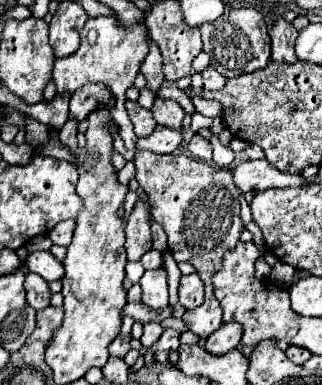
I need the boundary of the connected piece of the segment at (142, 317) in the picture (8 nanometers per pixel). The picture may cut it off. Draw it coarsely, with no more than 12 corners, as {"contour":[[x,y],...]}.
{"contour":[[128,303],[124,315],[140,323],[162,323],[172,317],[172,307],[150,309],[144,303]]}

